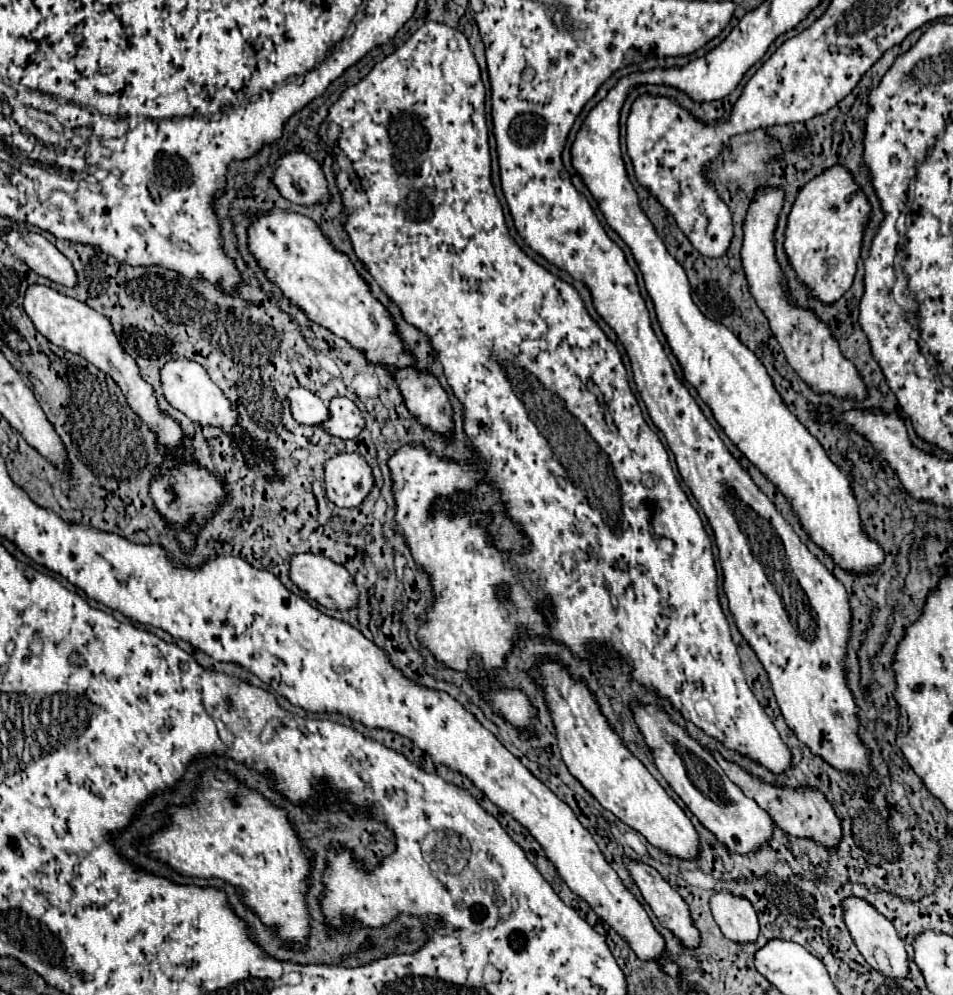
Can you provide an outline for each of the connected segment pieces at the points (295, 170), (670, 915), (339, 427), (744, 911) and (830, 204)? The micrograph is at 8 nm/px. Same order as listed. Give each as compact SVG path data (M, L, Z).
M289 153L289 155L281 157L277 161L273 183L277 185L281 195L285 199L289 199L291 203L297 203L297 205L319 205L319 203L329 205L331 203L331 195L329 195L329 189L327 189L327 179L325 179L325 173L323 173L321 165L305 153Z
M623 857L623 863L627 865L627 871L631 873L637 887L641 889L643 899L657 915L659 923L671 929L685 947L697 947L699 933L691 921L689 907L681 899L681 895L651 865L629 857Z
M335 397L329 403L329 411L331 411L331 419L325 421L323 429L341 437L341 439L355 439L363 427L365 427L365 419L359 411L359 407L347 399L347 397Z
M727 891L711 895L711 913L725 933L733 941L755 941L759 935L757 913L749 899L737 897Z
M843 165L825 169L801 189L789 213L785 251L799 279L811 287L811 295L823 303L835 303L851 287L869 215L871 203L867 195L859 191L853 175Z

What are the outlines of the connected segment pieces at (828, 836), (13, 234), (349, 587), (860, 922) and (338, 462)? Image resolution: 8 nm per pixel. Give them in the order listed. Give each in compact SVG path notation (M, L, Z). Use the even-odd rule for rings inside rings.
M721 755L717 757L717 761L721 763L721 767L725 769L727 777L753 801L757 801L757 805L767 811L767 815L773 819L773 823L777 827L781 827L783 831L795 835L795 837L811 837L817 843L825 845L825 847L837 847L837 841L841 841L841 825L839 819L833 811L833 805L827 801L827 797L815 789L815 787L799 787L799 789L789 789L789 787L779 787L779 785L771 785L765 783L761 777L749 775L747 771L743 771L739 765L721 759Z
M7 229L3 233L3 239L13 249L13 253L23 259L37 275L43 275L49 281L65 287L77 285L77 273L73 269L73 263L43 235Z
M297 555L291 561L291 579L295 581L295 585L299 589L303 589L313 601L317 601L319 605L327 607L327 609L337 609L337 611L349 611L353 607L357 607L359 603L359 587L355 585L351 573L339 565L333 563L331 559L323 557L323 555Z
M845 897L841 901L841 907L843 907L843 917L845 917L845 925L857 945L857 949L861 951L861 955L865 957L865 961L875 969L879 971L881 975L887 975L887 977L893 977L893 979L901 979L907 975L909 967L907 967L907 953L905 953L905 947L903 947L903 941L899 939L893 923L883 917L871 903L867 903L865 899L861 897Z
M341 453L325 465L327 497L345 509L359 507L375 485L371 465L359 453Z

